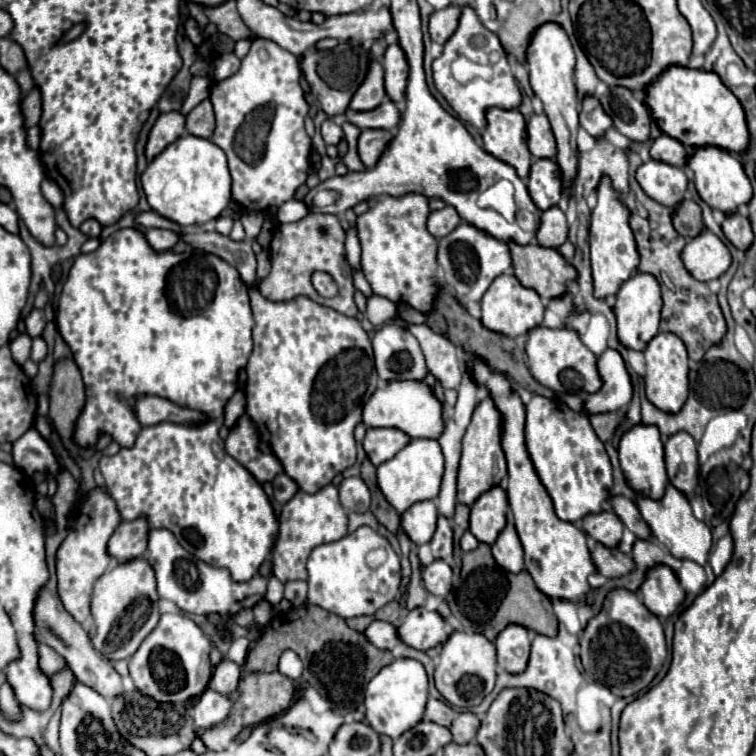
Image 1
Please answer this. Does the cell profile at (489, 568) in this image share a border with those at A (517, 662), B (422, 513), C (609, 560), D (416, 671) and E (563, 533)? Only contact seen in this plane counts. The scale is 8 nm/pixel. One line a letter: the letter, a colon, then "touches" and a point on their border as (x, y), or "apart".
A: touches (510, 624)
B: apart
C: apart
D: apart
E: touches (537, 586)

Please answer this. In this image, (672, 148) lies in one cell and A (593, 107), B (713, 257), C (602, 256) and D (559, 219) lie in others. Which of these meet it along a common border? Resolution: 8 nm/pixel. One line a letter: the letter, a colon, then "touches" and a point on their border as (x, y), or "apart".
A: apart
B: apart
C: apart
D: apart

